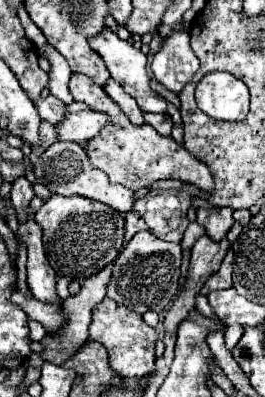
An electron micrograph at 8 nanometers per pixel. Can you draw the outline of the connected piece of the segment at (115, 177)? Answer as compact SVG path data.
M72 74L68 90L74 100L82 100L88 104L90 110L102 112L110 118L110 122L86 142L86 154L90 158L90 164L98 170L104 170L104 174L110 178L112 184L122 184L128 190L136 192L140 188L148 188L150 184L164 180L164 178L174 178L186 184L194 184L206 192L214 188L212 174L204 162L194 158L182 144L178 144L172 136L160 136L150 124L134 126L130 120L124 116L124 112L118 108L118 104L98 86L94 84L88 76L82 74Z

